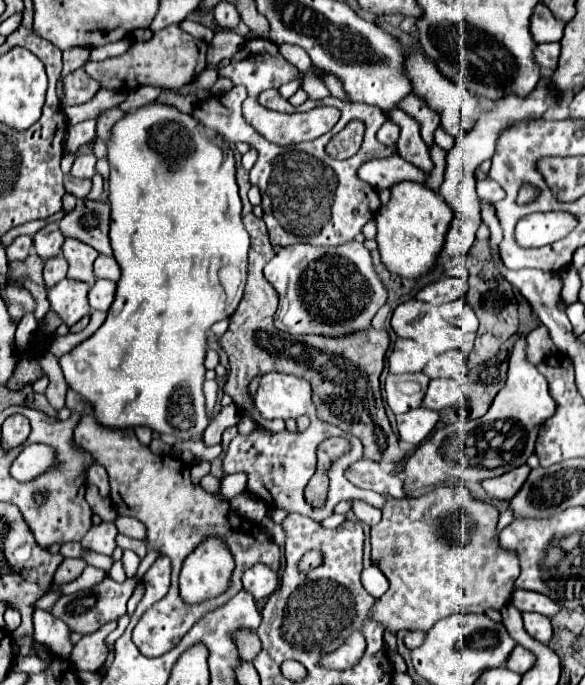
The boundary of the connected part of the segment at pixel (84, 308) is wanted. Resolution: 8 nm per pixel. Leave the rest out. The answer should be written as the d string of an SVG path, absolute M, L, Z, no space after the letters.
M63 279L47 291L51 309L63 319L67 327L75 325L81 317L89 313L87 291L89 291L87 283L73 281L73 279Z

